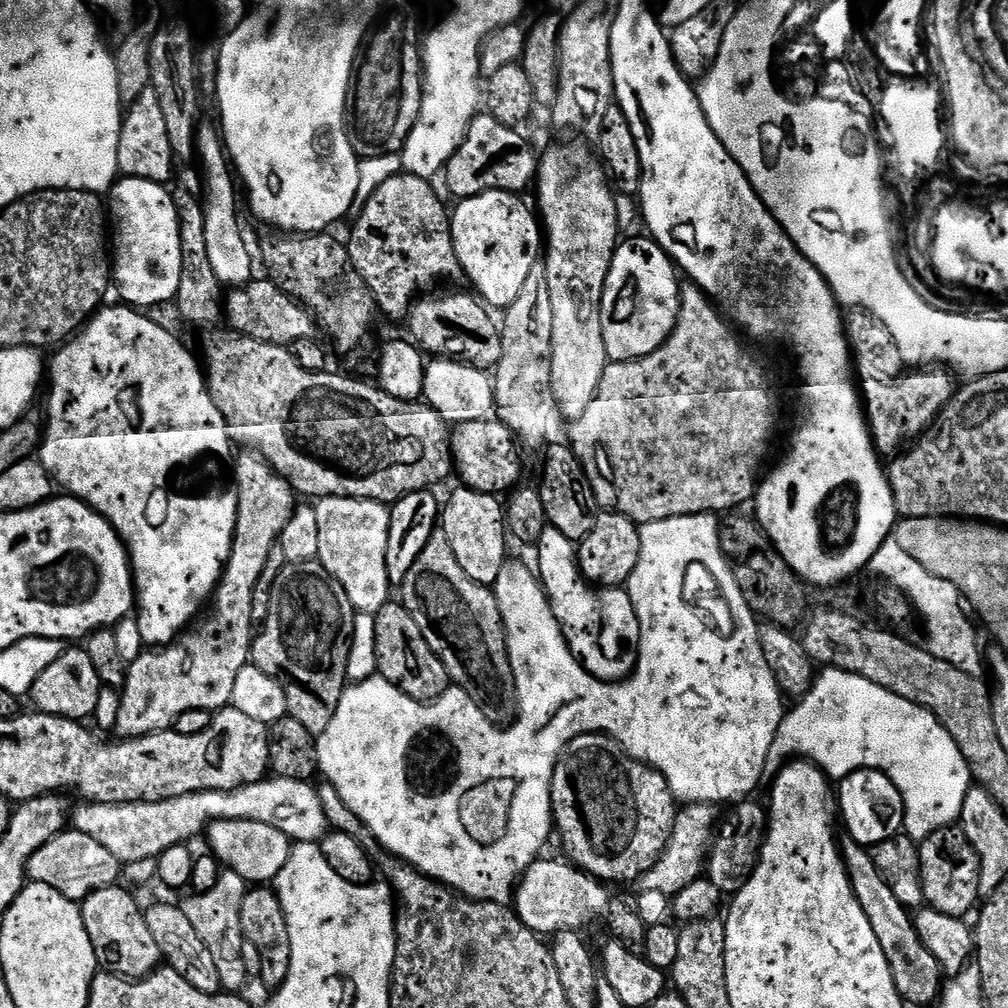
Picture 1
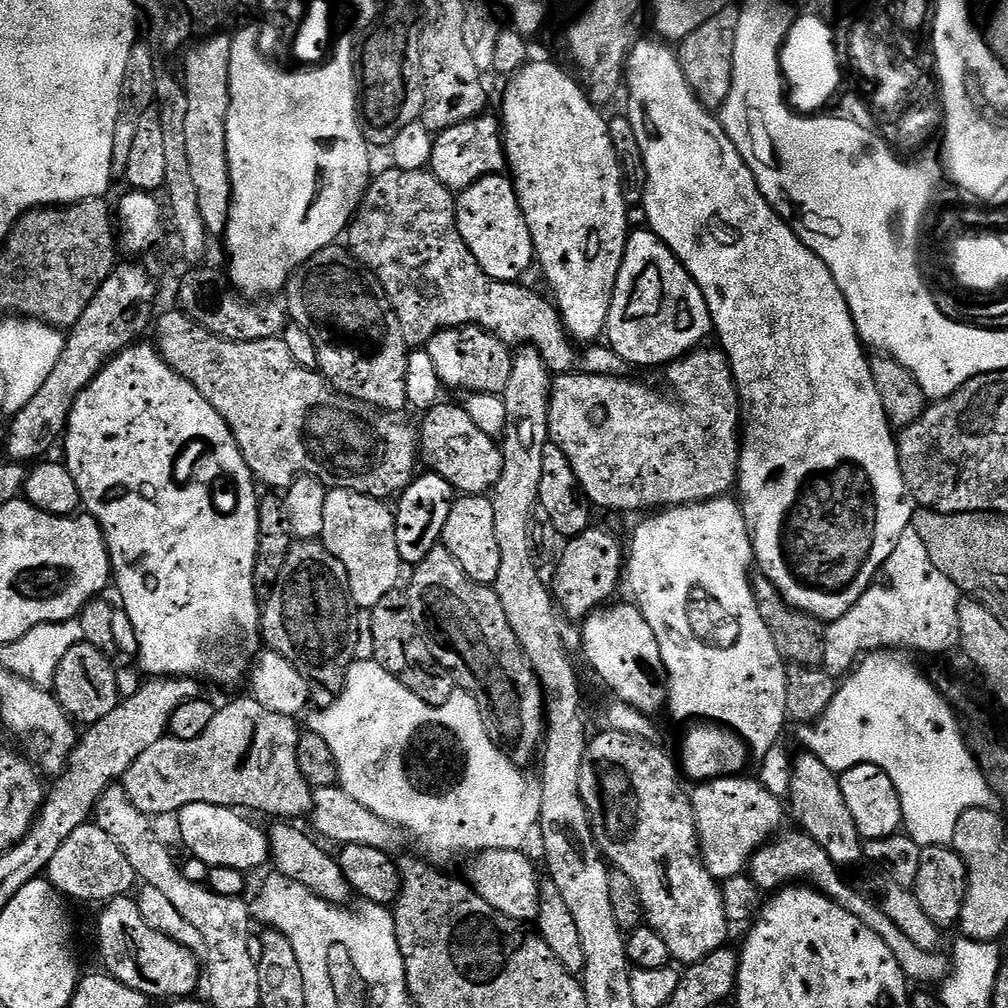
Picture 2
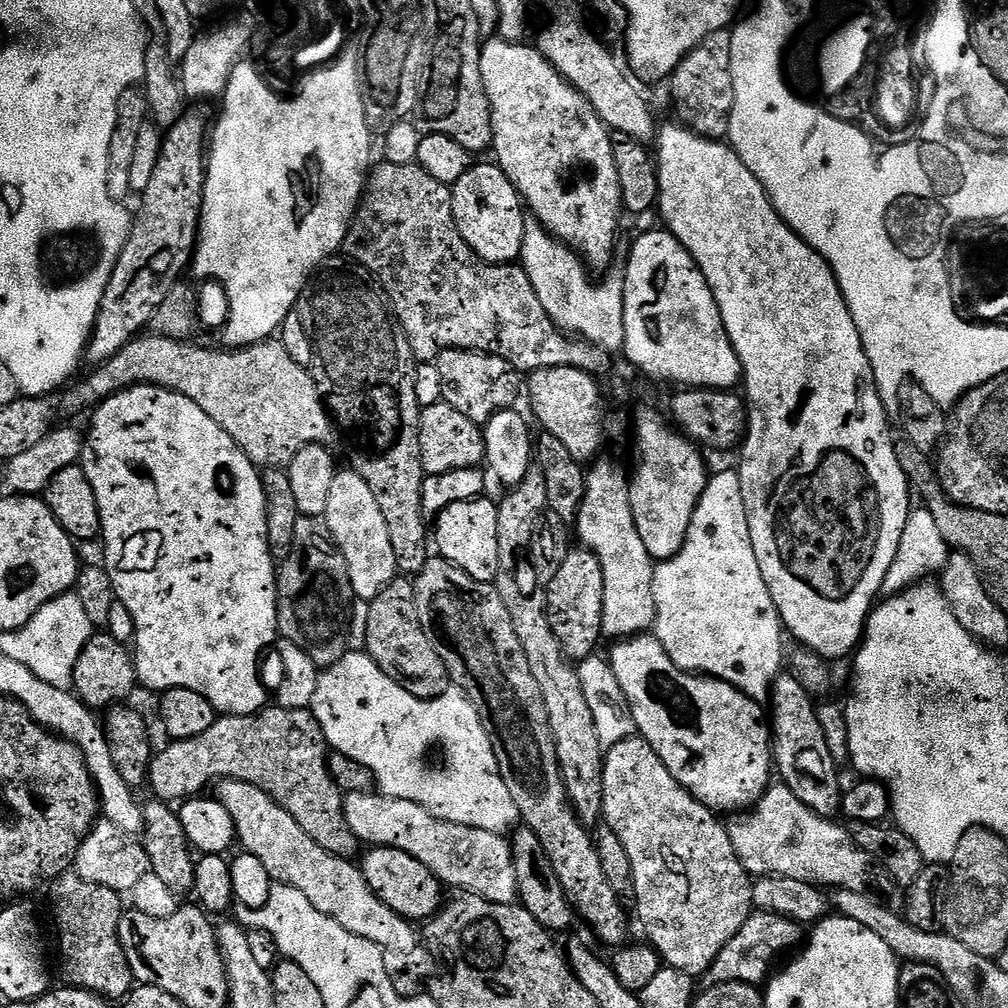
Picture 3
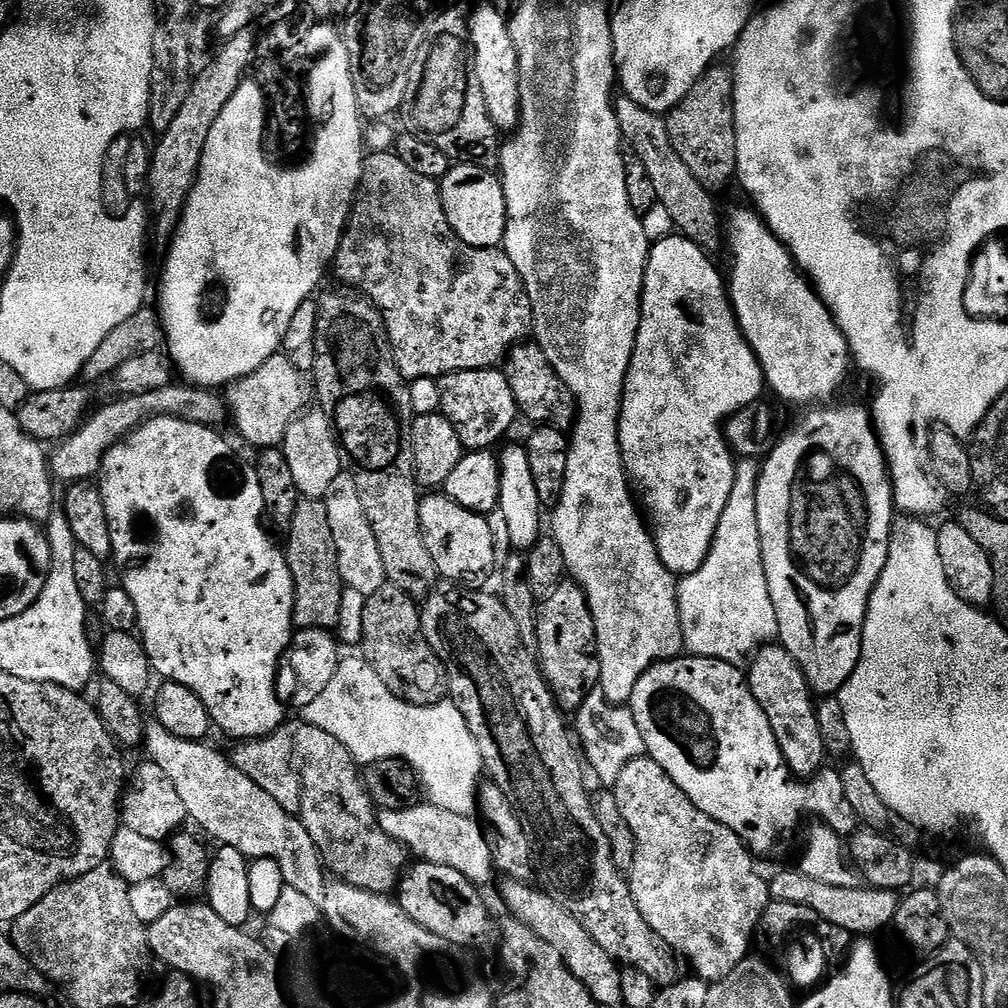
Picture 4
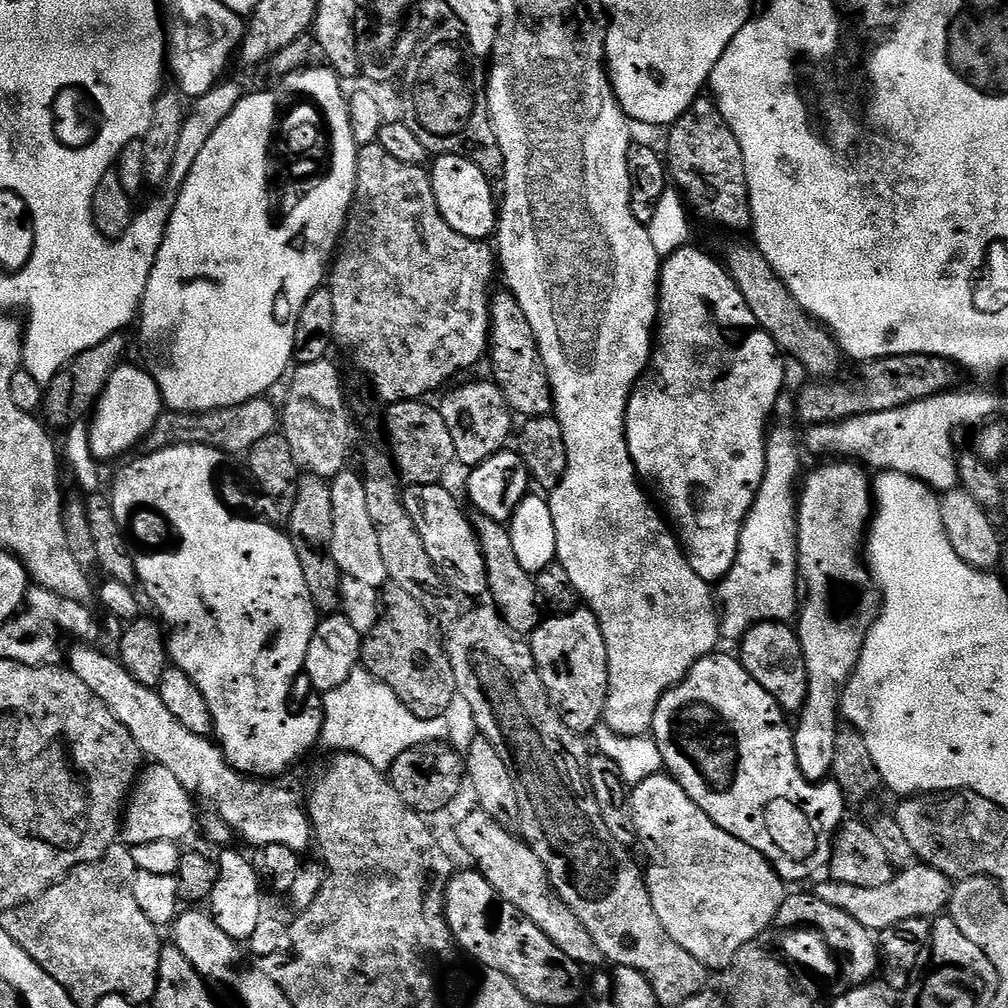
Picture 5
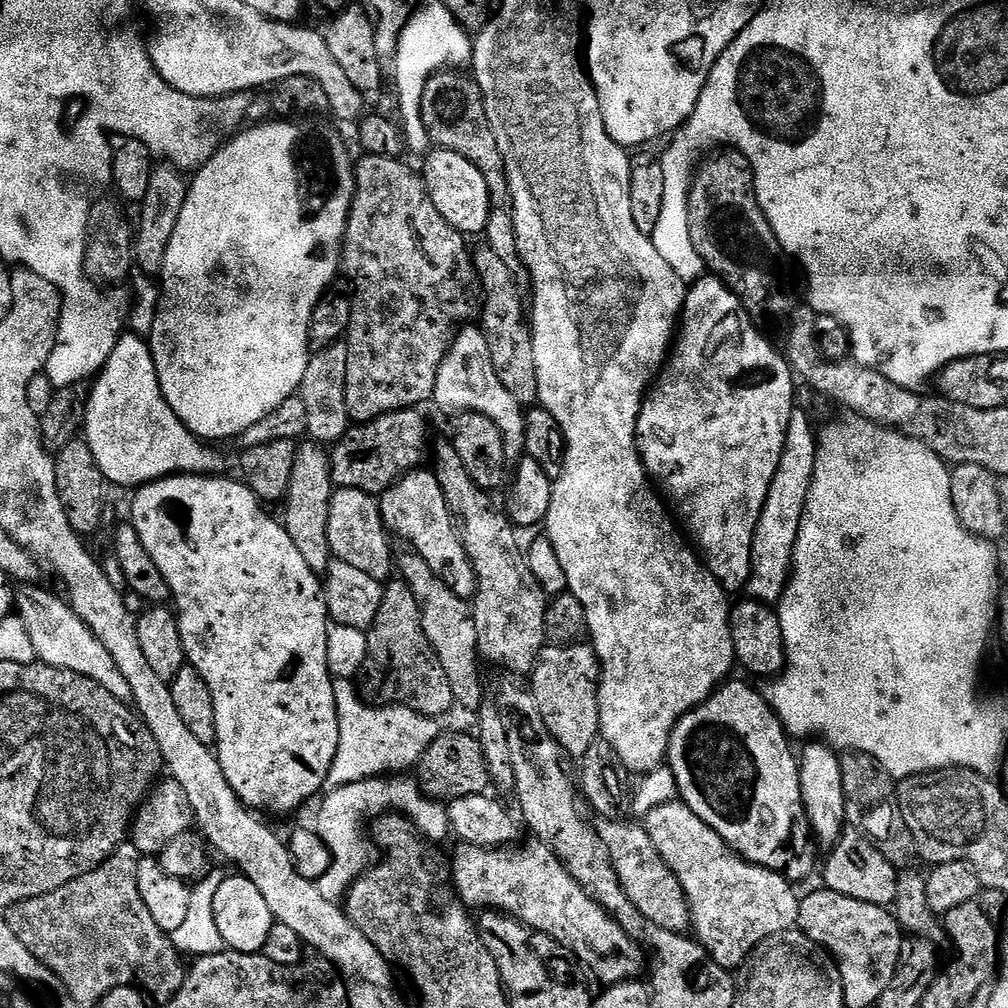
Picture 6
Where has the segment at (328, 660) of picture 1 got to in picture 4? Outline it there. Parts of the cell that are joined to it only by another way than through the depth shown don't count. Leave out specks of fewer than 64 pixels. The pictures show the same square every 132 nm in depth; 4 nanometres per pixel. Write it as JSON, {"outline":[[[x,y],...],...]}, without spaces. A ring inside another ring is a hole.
{"outline":[[[301,498],[292,515],[292,521],[286,525],[288,532],[288,548],[286,555],[290,574],[294,578],[294,594],[296,605],[292,611],[292,623],[297,629],[323,628],[332,630],[340,623],[342,614],[342,594],[346,587],[344,580],[340,577],[338,566],[338,550],[334,546],[334,530],[330,530],[330,514],[326,514],[326,506],[323,500],[306,500]]]}

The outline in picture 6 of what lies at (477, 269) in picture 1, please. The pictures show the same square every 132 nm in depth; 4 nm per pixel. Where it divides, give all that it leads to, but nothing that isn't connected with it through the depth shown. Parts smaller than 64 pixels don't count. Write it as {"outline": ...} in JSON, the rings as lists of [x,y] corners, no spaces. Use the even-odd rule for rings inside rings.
{"outline":[[[436,148],[430,152],[422,167],[422,175],[434,206],[438,206],[438,214],[442,214],[442,218],[446,218],[454,230],[463,232],[465,237],[473,238],[479,232],[481,235],[487,229],[492,213],[490,190],[486,186],[486,178],[482,178],[482,170],[478,170],[474,162],[462,158],[462,154],[454,154],[454,150]]]}

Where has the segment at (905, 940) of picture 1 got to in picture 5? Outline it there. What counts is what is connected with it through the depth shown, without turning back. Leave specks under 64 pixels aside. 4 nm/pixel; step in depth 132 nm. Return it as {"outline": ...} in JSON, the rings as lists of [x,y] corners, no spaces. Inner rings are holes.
{"outline":[[[764,620],[746,630],[746,634],[739,637],[738,644],[738,659],[750,678],[754,678],[754,682],[758,682],[758,686],[762,686],[762,690],[766,690],[766,694],[770,694],[770,698],[774,698],[785,713],[799,713],[808,693],[808,671],[797,629],[788,622]]]}

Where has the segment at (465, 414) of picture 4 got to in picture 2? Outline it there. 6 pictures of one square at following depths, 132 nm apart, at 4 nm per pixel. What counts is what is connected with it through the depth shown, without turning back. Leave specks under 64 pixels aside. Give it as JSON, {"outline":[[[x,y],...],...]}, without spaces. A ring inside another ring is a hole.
{"outline":[[[469,326],[467,328],[447,328],[436,332],[434,338],[430,338],[426,345],[430,359],[434,362],[441,385],[445,389],[457,388],[463,394],[485,392],[491,396],[502,394],[506,390],[506,384],[510,382],[510,370],[512,369],[513,349],[503,344],[493,332],[487,332],[484,328]]]}

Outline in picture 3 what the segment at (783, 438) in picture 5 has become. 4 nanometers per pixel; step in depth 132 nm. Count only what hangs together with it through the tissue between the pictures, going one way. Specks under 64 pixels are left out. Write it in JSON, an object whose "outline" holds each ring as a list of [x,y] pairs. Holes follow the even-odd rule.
{"outline":[[[739,471],[709,475],[706,490],[694,510],[692,524],[679,548],[677,556],[672,556],[661,564],[659,561],[652,570],[656,639],[662,642],[674,666],[683,672],[717,676],[740,692],[745,692],[750,699],[767,701],[772,694],[772,684],[781,675],[786,660],[786,636],[782,631],[778,610],[774,606],[774,598],[770,598],[762,570],[758,570],[758,558],[754,558],[750,526],[746,522],[746,502],[742,502]]]}

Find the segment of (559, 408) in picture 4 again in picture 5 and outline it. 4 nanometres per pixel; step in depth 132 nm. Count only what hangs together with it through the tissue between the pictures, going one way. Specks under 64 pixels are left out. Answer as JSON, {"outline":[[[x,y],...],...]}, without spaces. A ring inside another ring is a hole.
{"outline":[[[507,290],[492,296],[492,331],[486,353],[487,363],[492,363],[491,379],[502,390],[508,407],[520,418],[553,415],[552,387],[548,372],[540,357],[540,347],[530,330],[530,321],[522,314],[522,306]]]}

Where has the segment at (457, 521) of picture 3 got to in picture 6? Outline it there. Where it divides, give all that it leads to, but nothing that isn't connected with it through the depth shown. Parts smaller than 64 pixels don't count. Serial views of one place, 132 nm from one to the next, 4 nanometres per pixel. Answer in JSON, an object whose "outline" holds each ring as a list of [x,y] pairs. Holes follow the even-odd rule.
{"outline":[[[417,470],[415,472],[407,472],[404,477],[397,480],[392,487],[387,488],[379,497],[378,503],[380,513],[384,519],[385,529],[389,533],[401,536],[404,540],[409,540],[411,551],[417,552],[426,562],[426,566],[430,566],[430,570],[434,570],[434,574],[438,578],[442,578],[442,582],[446,582],[446,586],[450,586],[450,590],[454,590],[454,594],[458,594],[458,598],[472,602],[476,599],[476,575],[472,569],[470,558],[466,554],[466,550],[462,546],[460,536],[456,533],[456,525],[452,522],[452,515],[446,506],[446,498],[442,494],[442,486],[438,486],[438,478],[435,471]]]}

